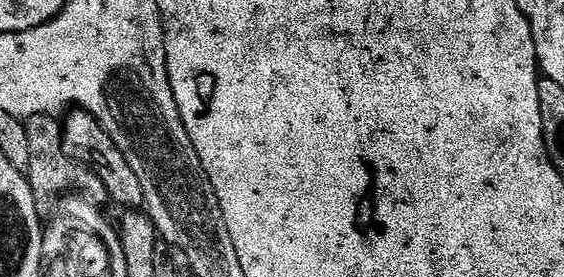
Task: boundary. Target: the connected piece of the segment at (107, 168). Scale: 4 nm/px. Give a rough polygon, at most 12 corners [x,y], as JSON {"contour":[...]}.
{"contour":[[88,110],[64,115],[63,152],[111,201],[144,203],[139,176]]}

